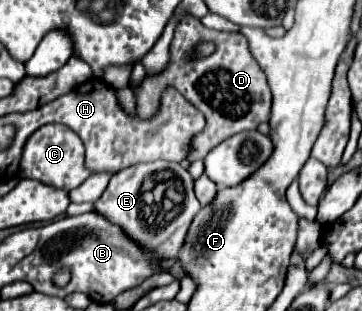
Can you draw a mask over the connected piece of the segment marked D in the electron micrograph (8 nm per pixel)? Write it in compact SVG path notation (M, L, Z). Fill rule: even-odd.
M182 19L170 45L170 63L166 69L158 75L146 75L136 87L132 87L136 97L136 113L144 119L154 115L160 103L160 93L168 85L174 85L206 117L206 131L194 139L194 155L190 155L190 161L204 159L204 155L208 155L210 149L220 145L224 139L242 131L254 131L260 123L270 121L272 91L266 83L264 71L248 51L246 37L240 33L212 31L198 19ZM206 41L214 43L214 53L196 59L194 47Z

